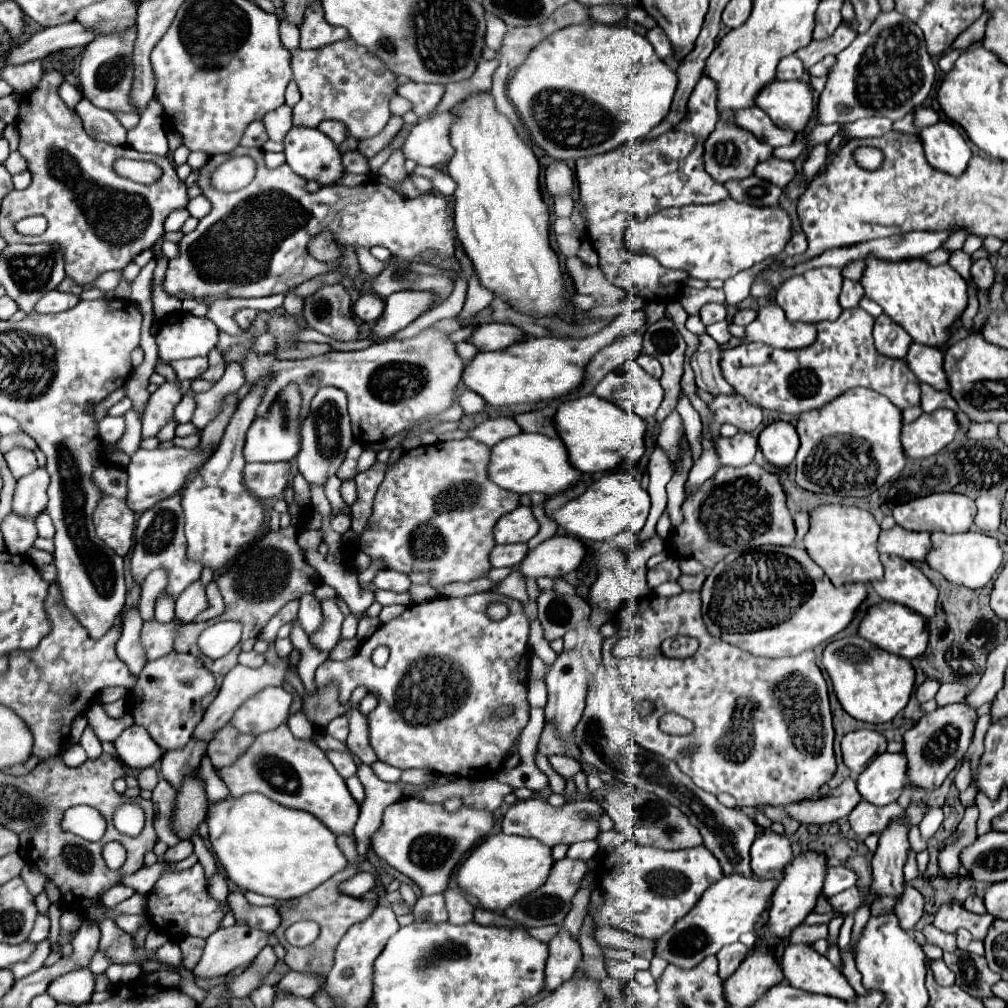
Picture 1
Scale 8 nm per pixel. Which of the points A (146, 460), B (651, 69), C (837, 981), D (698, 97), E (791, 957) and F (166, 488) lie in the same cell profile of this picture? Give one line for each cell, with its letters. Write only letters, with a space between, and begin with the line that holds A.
A F
B
C E
D

